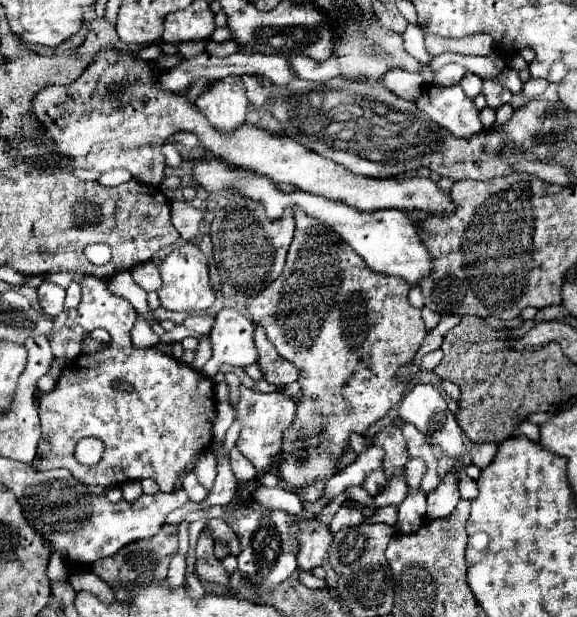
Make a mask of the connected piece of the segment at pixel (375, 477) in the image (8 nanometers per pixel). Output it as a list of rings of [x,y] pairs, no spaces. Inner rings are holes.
[[[376,469],[376,471],[372,471],[370,475],[368,475],[368,481],[364,481],[364,489],[370,493],[370,495],[376,495],[384,485],[386,485],[388,481],[386,481],[386,477],[382,475],[382,471],[380,469]]]

